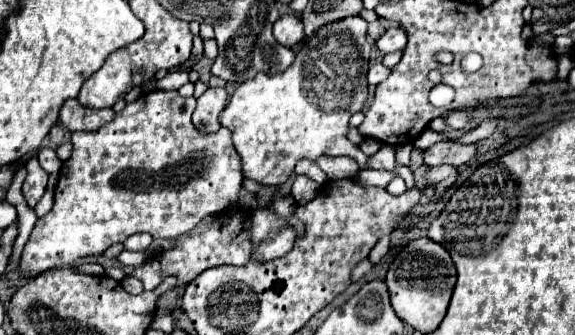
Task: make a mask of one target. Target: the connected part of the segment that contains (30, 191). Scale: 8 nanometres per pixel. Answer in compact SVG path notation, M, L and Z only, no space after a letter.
M33 157L25 163L25 169L27 169L27 177L23 181L23 195L27 199L27 205L31 209L35 209L35 205L39 203L39 199L43 197L45 193L45 187L47 187L47 175L45 171L39 167L39 161Z

